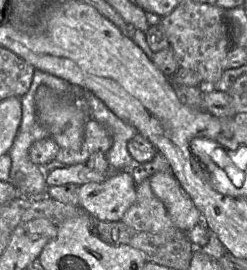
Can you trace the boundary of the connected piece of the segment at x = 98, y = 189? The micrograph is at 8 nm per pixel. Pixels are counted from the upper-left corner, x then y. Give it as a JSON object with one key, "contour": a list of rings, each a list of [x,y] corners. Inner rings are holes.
{"contour":[[[129,171],[115,172],[101,182],[79,186],[78,206],[92,218],[106,222],[120,221],[136,199],[136,184]]]}

